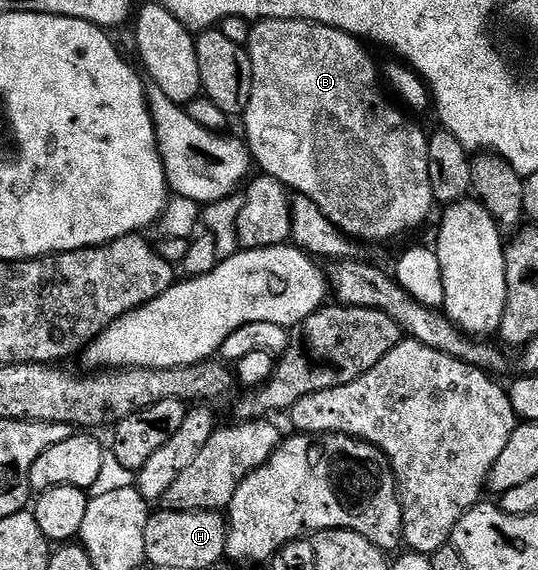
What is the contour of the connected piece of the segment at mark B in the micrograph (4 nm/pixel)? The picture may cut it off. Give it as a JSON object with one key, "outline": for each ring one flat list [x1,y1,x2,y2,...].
{"outline":[[303,19,258,20,251,28,251,36,246,46,253,65,253,93,249,97,247,112,242,115,241,123,247,130,245,142,251,158,262,174,277,177,277,181,281,181,284,187,296,195,309,197,309,201,315,202,317,209,321,209,321,213,325,213,325,217,329,217,329,221,333,221,333,225,337,225,337,229,344,231,350,238,362,241,364,244,365,242,383,243,386,239,395,239,398,235,421,226,426,221,431,207,433,208,435,198,433,191,429,189,429,145,427,144,429,135,413,120,403,116,404,108,385,90,381,67,375,64,374,57,362,46,366,47,356,36,320,23,306,23]]}

